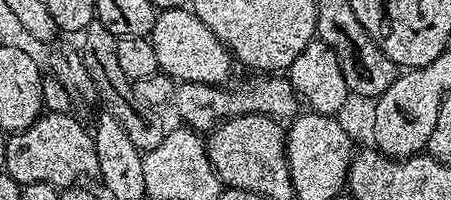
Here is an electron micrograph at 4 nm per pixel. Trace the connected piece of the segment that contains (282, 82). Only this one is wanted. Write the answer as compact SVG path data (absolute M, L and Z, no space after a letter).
M251 75L248 81L234 85L224 87L223 85L182 82L173 93L173 105L175 101L175 109L179 112L180 119L183 120L180 122L195 131L210 131L216 128L220 121L226 121L228 117L268 113L270 117L276 119L284 119L283 117L291 119L300 112L300 98L286 76Z

